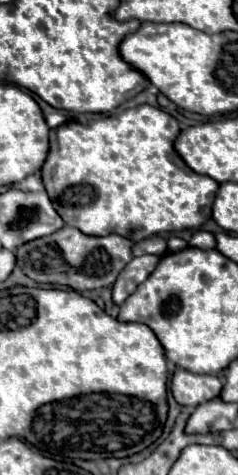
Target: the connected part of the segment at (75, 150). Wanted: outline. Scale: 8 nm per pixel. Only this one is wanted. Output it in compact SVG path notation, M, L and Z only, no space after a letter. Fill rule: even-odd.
M137 105L119 115L103 117L87 125L73 121L53 129L49 135L49 157L41 169L41 175L61 219L85 235L105 237L117 233L133 243L165 231L171 233L201 227L205 223L205 207L207 219L211 217L219 183L187 167L173 147L177 135L179 121L163 109L151 105Z

